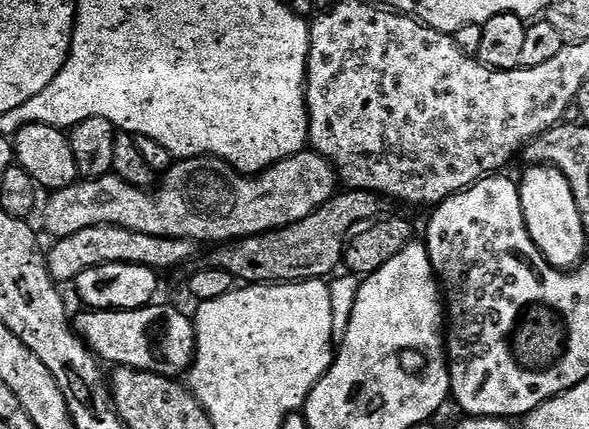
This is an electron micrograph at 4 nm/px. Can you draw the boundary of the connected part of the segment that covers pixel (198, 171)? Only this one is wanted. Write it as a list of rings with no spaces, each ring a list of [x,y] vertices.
[[[312,149],[279,161],[274,167],[254,176],[241,174],[230,163],[224,163],[221,159],[182,159],[174,162],[164,172],[162,179],[165,180],[162,183],[160,180],[154,191],[131,185],[112,173],[98,179],[81,179],[67,189],[52,192],[46,198],[49,199],[46,203],[44,200],[45,227],[53,234],[54,240],[71,237],[71,233],[79,233],[79,229],[91,229],[95,225],[115,225],[155,237],[192,239],[198,245],[221,245],[226,241],[246,239],[249,235],[262,235],[265,231],[278,231],[280,227],[286,227],[295,221],[303,221],[311,213],[315,213],[315,209],[332,199],[339,187],[337,172],[333,166]]]

